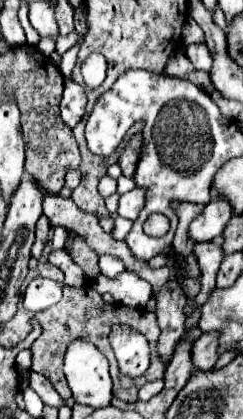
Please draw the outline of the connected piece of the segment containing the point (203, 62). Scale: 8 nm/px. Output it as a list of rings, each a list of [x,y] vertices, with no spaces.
[[[192,44],[192,46],[186,46],[186,54],[188,54],[188,60],[194,64],[196,70],[204,70],[204,72],[210,72],[212,68],[212,56],[208,52],[208,48],[204,44]]]

